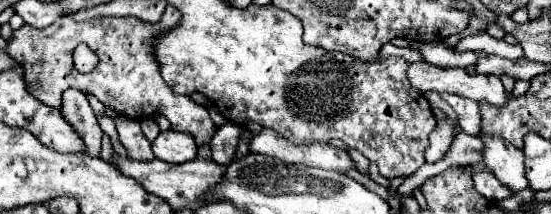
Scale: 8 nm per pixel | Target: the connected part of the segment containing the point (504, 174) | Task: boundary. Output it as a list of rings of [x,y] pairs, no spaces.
[[[490,135],[480,137],[484,139],[484,165],[496,175],[496,179],[512,193],[526,189],[528,181],[524,177],[522,149],[516,149],[502,139],[492,139]]]

